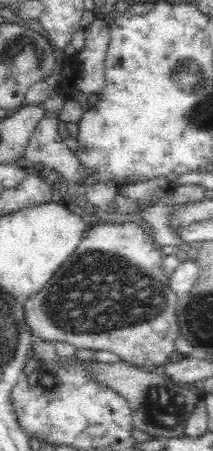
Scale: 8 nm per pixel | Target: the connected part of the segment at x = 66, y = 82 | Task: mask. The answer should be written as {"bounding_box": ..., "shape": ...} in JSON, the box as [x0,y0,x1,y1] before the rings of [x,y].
{"bounding_box":[56,18,110,101],"shape":[[[93,18],[84,31],[84,45],[79,52],[72,56],[68,56],[61,63],[61,71],[59,71],[59,79],[57,79],[56,91],[63,101],[75,99],[77,95],[89,97],[89,95],[100,95],[106,85],[104,75],[104,59],[110,42],[110,33],[107,23],[103,19]]]}

